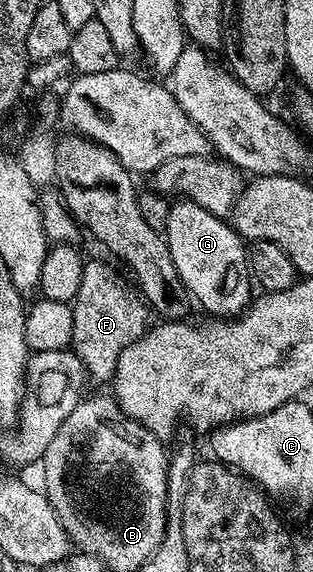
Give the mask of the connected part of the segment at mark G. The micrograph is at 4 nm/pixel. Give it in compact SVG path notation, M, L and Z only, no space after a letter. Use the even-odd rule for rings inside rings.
M179 200L169 212L165 237L177 276L181 276L188 294L208 310L208 315L226 320L246 311L253 301L249 250L230 221L213 216L201 204Z

